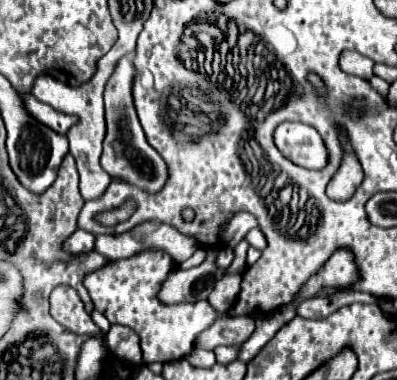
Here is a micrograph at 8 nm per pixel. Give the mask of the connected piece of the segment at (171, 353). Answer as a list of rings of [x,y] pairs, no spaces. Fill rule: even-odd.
[[[146,251],[142,255],[134,255],[134,259],[110,261],[106,267],[92,271],[84,277],[84,287],[88,289],[94,307],[110,321],[118,325],[126,325],[140,335],[142,361],[144,363],[166,363],[174,359],[182,359],[194,347],[194,339],[200,331],[204,331],[218,313],[212,307],[194,307],[194,303],[180,303],[178,307],[162,307],[156,303],[156,291],[162,287],[162,279],[166,279],[172,263],[166,255]]]

